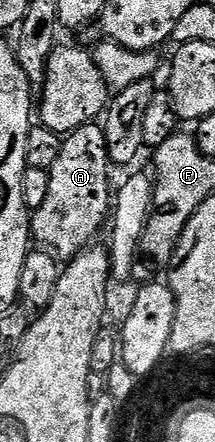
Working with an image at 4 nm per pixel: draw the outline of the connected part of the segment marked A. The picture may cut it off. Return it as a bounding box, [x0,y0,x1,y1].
[30,122,114,258]

